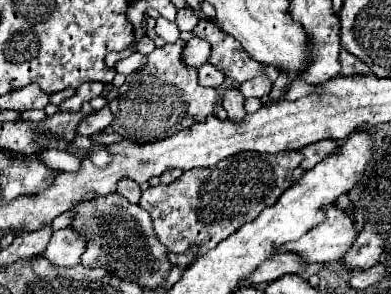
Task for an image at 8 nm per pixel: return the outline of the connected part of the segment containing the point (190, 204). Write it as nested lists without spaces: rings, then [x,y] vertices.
[[[283,151],[283,153],[237,153],[235,157],[227,157],[219,161],[219,165],[207,167],[207,169],[191,169],[185,171],[179,179],[175,179],[169,185],[157,185],[149,187],[141,195],[141,205],[149,211],[153,219],[153,227],[157,233],[157,239],[171,251],[171,253],[187,253],[191,245],[199,249],[197,257],[201,253],[207,253],[213,249],[219,241],[229,237],[233,231],[237,231],[247,217],[257,217],[265,207],[275,205],[279,195],[293,183],[293,169],[303,161],[303,155],[299,151]]]

